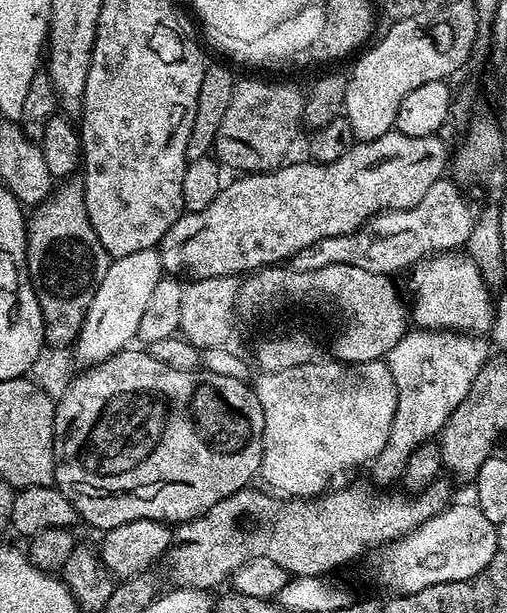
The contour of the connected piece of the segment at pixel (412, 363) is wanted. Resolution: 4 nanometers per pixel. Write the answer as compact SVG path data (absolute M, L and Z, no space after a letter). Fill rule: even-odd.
M415 329L404 333L393 348L387 352L386 363L389 371L393 371L393 383L397 383L397 407L391 424L391 434L385 443L385 447L376 455L370 466L370 480L379 487L389 487L393 481L398 482L405 471L405 463L415 448L425 441L430 441L445 427L449 415L461 407L461 403L469 395L473 387L473 379L481 371L481 367L487 364L488 342L479 335L448 331L446 329Z

